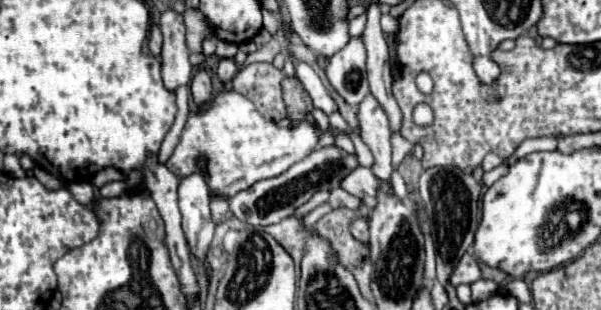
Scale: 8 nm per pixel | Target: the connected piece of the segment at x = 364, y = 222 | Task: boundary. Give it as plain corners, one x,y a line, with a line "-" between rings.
357,219
351,223
351,233
359,241
369,241
369,219

